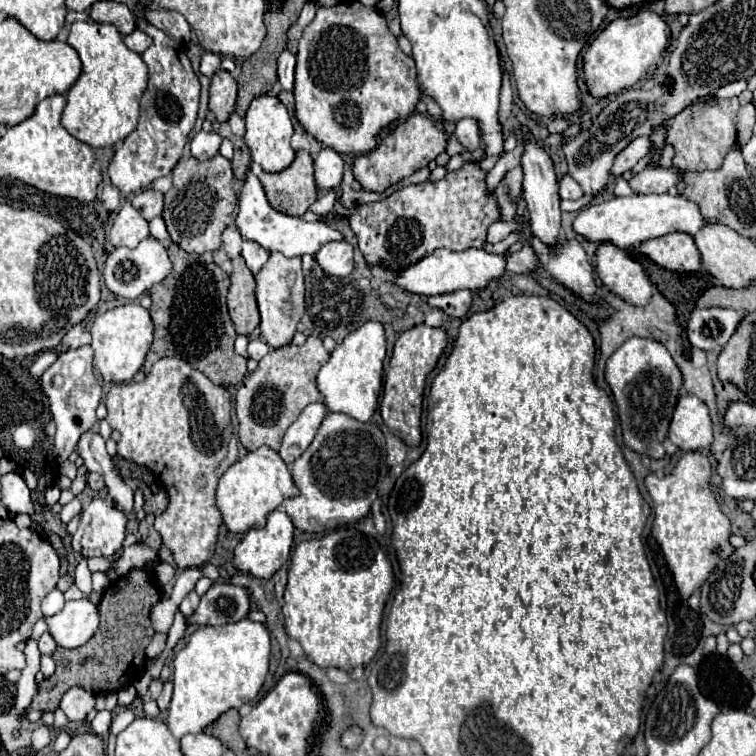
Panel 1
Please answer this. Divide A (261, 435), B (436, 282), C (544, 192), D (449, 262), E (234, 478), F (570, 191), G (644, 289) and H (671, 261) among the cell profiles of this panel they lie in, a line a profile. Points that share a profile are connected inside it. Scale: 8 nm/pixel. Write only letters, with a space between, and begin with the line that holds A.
A
B D
C
E
F
G
H

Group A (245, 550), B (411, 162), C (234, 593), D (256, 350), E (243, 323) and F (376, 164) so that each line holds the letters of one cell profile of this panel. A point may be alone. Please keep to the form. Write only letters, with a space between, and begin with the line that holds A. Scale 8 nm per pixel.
A
B F
C
D
E

